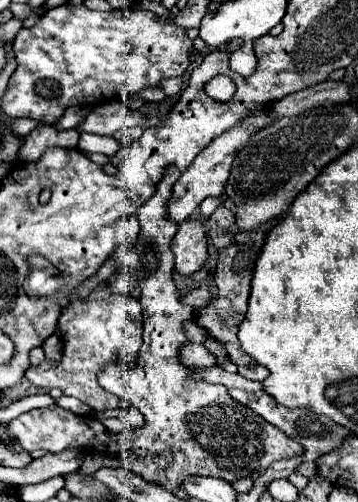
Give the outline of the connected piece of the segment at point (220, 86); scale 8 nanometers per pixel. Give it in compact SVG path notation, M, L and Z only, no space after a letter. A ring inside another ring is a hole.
M218 75L208 81L204 89L206 94L213 97L215 101L227 101L235 93L235 83L226 75Z

